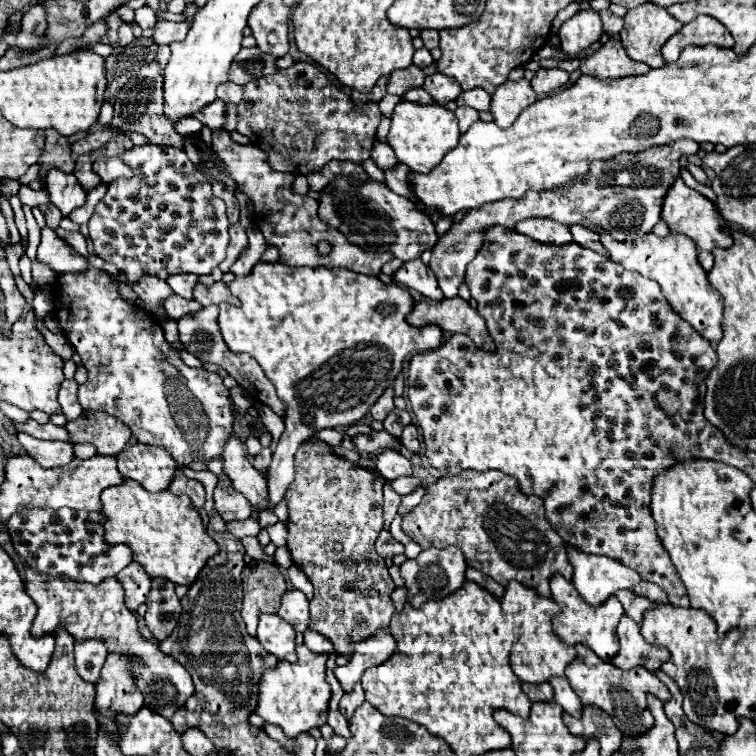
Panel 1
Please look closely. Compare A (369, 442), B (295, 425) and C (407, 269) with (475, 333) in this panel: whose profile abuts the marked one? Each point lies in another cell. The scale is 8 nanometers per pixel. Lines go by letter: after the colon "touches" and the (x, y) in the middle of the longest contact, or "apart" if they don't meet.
A: apart
B: touches (421, 326)
C: touches (432, 299)

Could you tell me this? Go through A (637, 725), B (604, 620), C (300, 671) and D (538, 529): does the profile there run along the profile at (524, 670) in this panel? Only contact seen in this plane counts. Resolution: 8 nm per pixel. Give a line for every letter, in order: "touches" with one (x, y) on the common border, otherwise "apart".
A: touches (571, 661)
B: touches (552, 625)
C: apart
D: touches (527, 587)

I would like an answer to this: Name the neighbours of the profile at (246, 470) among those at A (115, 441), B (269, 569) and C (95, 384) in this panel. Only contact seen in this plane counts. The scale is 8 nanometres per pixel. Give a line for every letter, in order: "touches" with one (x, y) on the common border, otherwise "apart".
A: apart
B: apart
C: touches (225, 442)

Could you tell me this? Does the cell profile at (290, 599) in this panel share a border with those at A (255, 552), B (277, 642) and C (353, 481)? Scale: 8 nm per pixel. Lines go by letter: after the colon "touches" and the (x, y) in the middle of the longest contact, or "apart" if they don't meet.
A: apart
B: touches (287, 622)
C: touches (309, 614)

